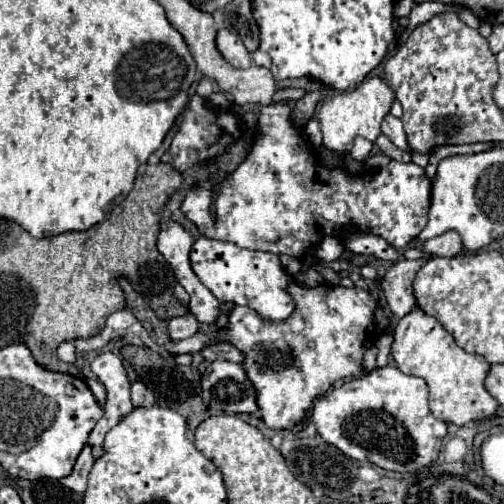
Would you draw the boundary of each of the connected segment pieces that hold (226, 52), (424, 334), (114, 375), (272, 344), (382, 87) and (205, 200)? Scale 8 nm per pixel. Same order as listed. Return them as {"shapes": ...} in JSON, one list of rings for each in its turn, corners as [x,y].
{"shapes":[[[[219,29],[215,35],[215,45],[229,65],[239,67],[239,69],[251,67],[251,55],[247,53],[241,39],[237,39],[237,35],[233,35],[231,31]]],[[[413,309],[399,319],[393,331],[391,357],[401,373],[425,379],[429,385],[431,413],[437,419],[453,425],[467,425],[469,421],[481,421],[495,415],[497,401],[485,389],[485,377],[491,369],[487,359],[465,353],[441,323],[431,315],[425,315],[421,309]]],[[[113,353],[97,355],[97,359],[91,363],[91,369],[107,389],[107,401],[103,407],[105,415],[93,427],[93,431],[89,435],[89,445],[93,447],[93,459],[97,459],[97,457],[101,457],[101,451],[105,451],[103,439],[105,439],[107,431],[113,429],[121,421],[121,415],[129,415],[129,411],[133,411],[133,405],[131,405],[125,367],[117,355],[113,355]]],[[[291,283],[287,291],[295,301],[295,311],[289,315],[289,319],[265,321],[253,309],[237,305],[229,311],[229,323],[219,331],[221,341],[233,343],[233,347],[237,347],[245,355],[243,369],[257,391],[257,407],[261,411],[261,419],[267,427],[275,431],[291,429],[301,423],[313,401],[321,397],[337,379],[359,377],[363,373],[363,351],[367,347],[369,327],[373,325],[375,313],[373,297],[359,287],[347,289],[341,285],[327,283],[319,287],[303,287],[299,283]]],[[[369,77],[361,81],[353,91],[335,93],[333,97],[325,99],[317,111],[317,119],[321,121],[321,131],[323,131],[323,145],[337,153],[349,153],[353,149],[355,137],[365,137],[369,141],[375,141],[381,133],[379,125],[383,117],[389,113],[393,101],[395,95],[381,77]]],[[[297,101],[293,103],[269,103],[261,107],[259,115],[259,129],[257,139],[251,145],[247,157],[237,165],[233,173],[229,173],[221,183],[213,189],[197,187],[189,189],[181,211],[183,215],[193,221],[203,237],[233,241],[245,249],[269,251],[269,253],[285,253],[291,257],[303,257],[309,249],[315,249],[323,237],[341,237],[349,227],[365,233],[373,233],[383,237],[389,245],[403,249],[417,237],[423,227],[427,225],[427,211],[431,201],[431,181],[425,175],[425,169],[415,163],[399,163],[389,161],[389,165],[381,167],[373,175],[349,175],[347,169],[337,167],[329,169],[321,165],[313,149],[309,147],[301,129],[295,127],[291,119],[291,111]]]]}

